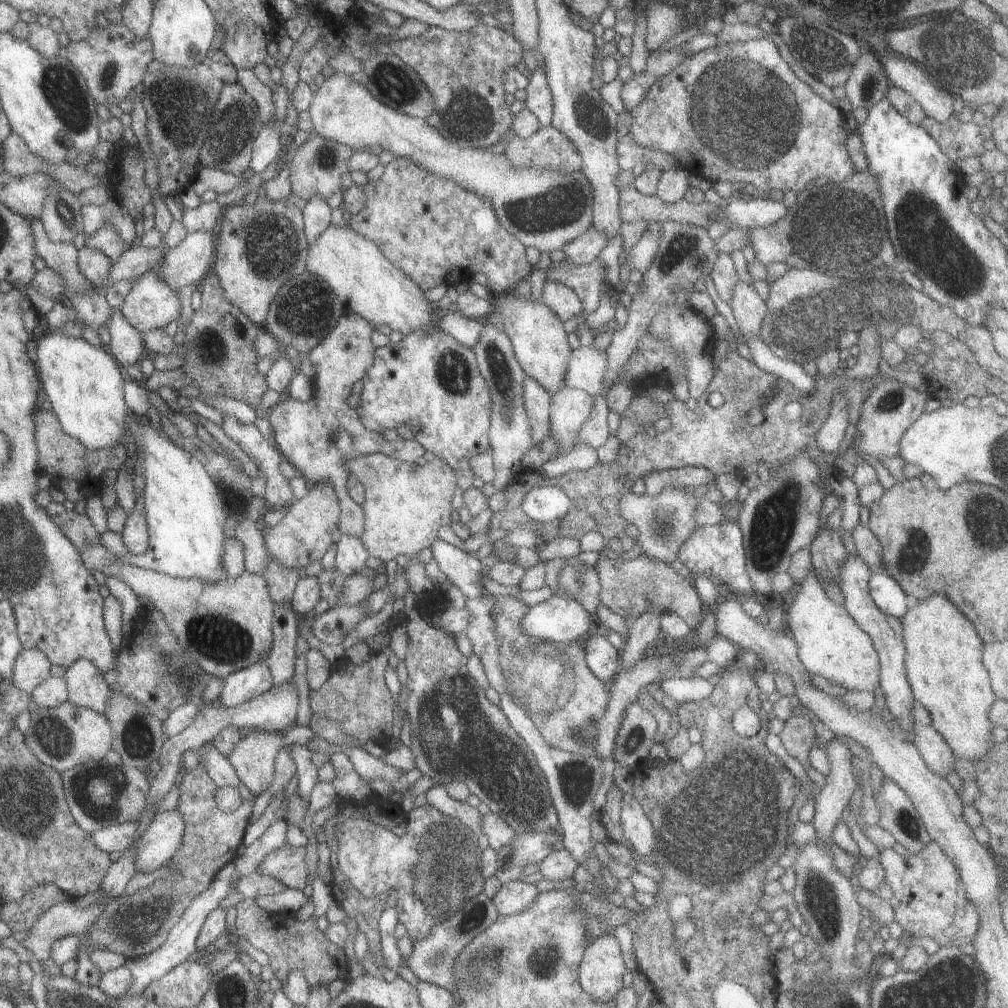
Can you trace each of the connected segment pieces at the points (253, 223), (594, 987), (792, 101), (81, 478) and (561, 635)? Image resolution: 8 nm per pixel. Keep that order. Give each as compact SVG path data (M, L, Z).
M259 186L259 198L255 204L235 204L223 210L217 224L215 236L215 262L213 276L217 276L223 296L241 310L253 324L263 326L267 318L267 308L277 292L277 288L287 282L287 278L303 272L305 266L305 234L303 234L303 214L293 206L291 200L267 200Z
M613 934L587 942L577 974L577 982L585 994L589 994L595 1002L613 1000L615 994L623 988L623 974L625 964L621 960L619 944Z
M765 36L759 40L717 44L693 56L687 54L679 66L655 80L645 98L631 108L629 134L639 146L675 156L677 166L699 176L699 180L751 184L765 194L775 188L799 194L803 192L803 186L817 176L825 176L829 184L837 184L855 172L847 154L843 116L845 114L839 108L813 94L805 82L795 78L789 66L781 60L777 46Z
M33 410L33 422L35 422L35 446L37 446L37 472L39 476L47 476L51 480L53 486L57 486L65 500L81 502L81 500L89 500L91 496L99 496L105 488L103 482L103 474L107 470L121 470L123 468L123 460L125 460L125 446L119 442L113 448L103 448L103 450L89 450L87 446L83 446L81 442L77 442L75 438L67 436L61 426L59 420L53 412L47 410Z
M555 592L551 598L529 608L521 620L521 632L541 642L581 642L593 620L573 596Z

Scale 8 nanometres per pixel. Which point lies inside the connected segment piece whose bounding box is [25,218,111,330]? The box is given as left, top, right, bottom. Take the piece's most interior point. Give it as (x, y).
(91, 308)

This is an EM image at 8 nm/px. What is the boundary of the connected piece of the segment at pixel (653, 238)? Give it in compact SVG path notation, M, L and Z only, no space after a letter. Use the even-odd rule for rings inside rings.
M649 224L649 228L639 238L639 242L635 242L635 246L631 246L629 250L625 250L621 254L623 274L633 272L633 270L643 274L651 266L653 258L657 256L657 250L659 250L659 234L661 234L661 226Z

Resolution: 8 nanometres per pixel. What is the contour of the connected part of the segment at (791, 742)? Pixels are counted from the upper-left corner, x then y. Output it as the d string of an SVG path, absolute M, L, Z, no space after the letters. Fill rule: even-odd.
M791 716L785 720L779 740L789 756L797 758L801 766L807 766L807 752L815 744L815 726L809 716Z

